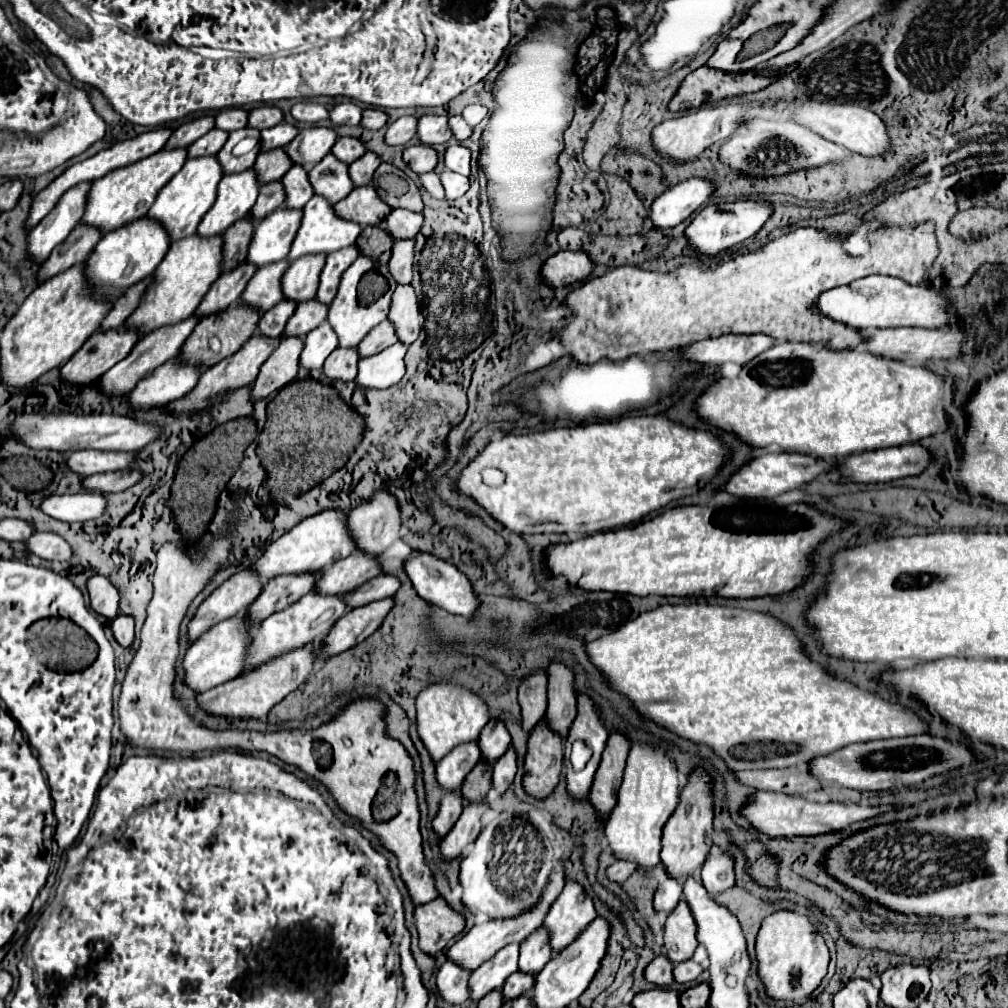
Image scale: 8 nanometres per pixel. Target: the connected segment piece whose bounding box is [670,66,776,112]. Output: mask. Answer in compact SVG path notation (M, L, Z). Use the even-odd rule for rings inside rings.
M702 66L686 76L670 102L670 110L678 112L684 108L684 104L688 104L690 108L698 108L706 100L758 92L772 82L776 82L772 74L760 74L758 70L748 70L746 74L722 74L722 70L710 70L708 66Z

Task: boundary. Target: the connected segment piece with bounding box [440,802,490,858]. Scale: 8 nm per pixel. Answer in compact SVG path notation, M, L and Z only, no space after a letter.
M480 802L478 806L464 806L460 818L456 820L452 830L444 836L444 840L440 844L440 850L446 858L454 858L468 850L468 846L480 834L480 828L482 828L480 820L486 810L490 810L488 802Z

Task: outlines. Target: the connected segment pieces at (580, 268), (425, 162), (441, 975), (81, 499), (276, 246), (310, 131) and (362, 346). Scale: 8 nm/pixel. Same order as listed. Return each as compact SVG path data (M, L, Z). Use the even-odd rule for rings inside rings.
M562 250L546 260L542 266L542 276L548 286L562 288L574 282L582 282L592 276L594 262L582 250Z
M408 146L404 148L404 162L416 172L416 174L424 174L424 172L432 172L438 164L438 152L430 146Z
M450 960L438 970L436 984L446 1002L462 1004L464 1000L468 1000L470 974L472 974L472 970L462 970L462 966L454 966Z
M78 492L64 496L48 496L42 502L44 514L62 522L86 522L104 514L108 502L98 492Z
M284 206L262 218L254 228L246 260L256 266L266 266L286 258L290 252L290 242L298 232L300 220L300 210L286 210Z
M310 126L300 130L300 134L286 146L286 152L294 164L318 164L330 152L336 138L332 128Z
M382 322L378 324L360 344L358 344L358 352L360 356L372 356L372 354L378 354L380 350L392 346L398 342L398 334L394 330L394 324L392 322Z

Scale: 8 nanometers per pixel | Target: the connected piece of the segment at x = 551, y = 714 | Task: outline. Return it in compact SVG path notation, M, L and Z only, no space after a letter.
M552 660L548 666L548 726L562 738L568 736L568 728L576 718L576 694L574 672L560 660Z

